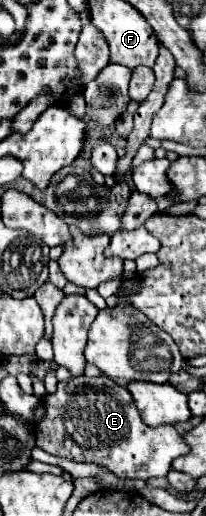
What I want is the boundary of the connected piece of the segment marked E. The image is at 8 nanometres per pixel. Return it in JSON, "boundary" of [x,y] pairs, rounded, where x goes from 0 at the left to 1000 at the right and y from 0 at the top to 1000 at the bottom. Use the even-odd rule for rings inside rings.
{"boundary":[[[398,727],[388,734],[340,734],[340,742],[282,742],[272,762],[223,766],[214,789],[223,789],[223,812],[165,828],[175,859],[194,870],[214,870],[223,878],[340,890],[340,893],[495,901],[583,928],[709,932],[738,924],[806,924],[835,893],[922,874],[883,843],[835,824],[777,824],[757,831],[718,828],[680,812],[680,800],[660,797],[660,785],[641,781],[641,766],[621,762],[621,754],[573,746],[544,734],[515,734],[505,727],[476,727],[476,731]]]}

